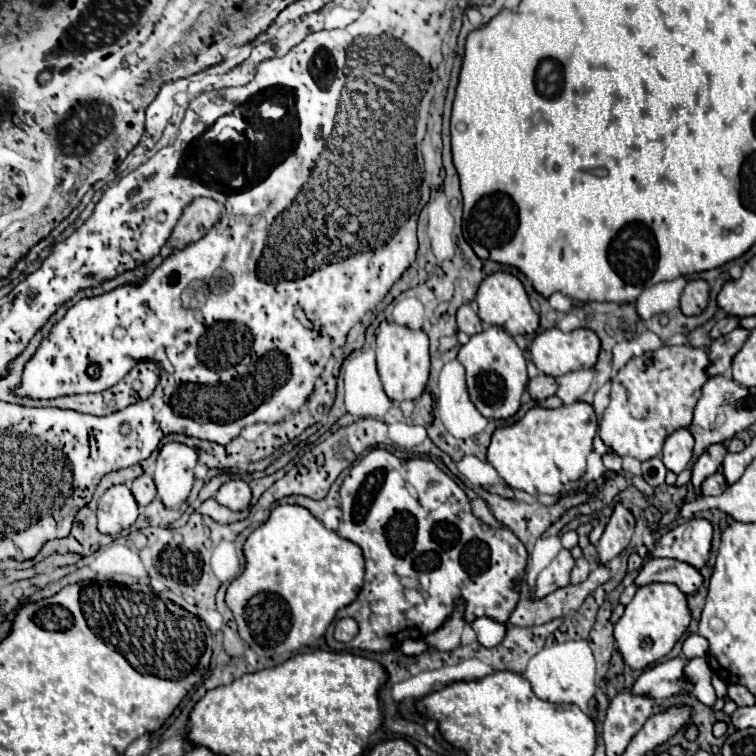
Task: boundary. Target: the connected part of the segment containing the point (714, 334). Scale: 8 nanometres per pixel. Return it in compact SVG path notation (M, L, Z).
M725 316L725 318L721 318L721 320L717 320L714 327L709 332L709 336L712 340L719 338L719 336L724 336L725 334L729 334L733 328L737 328L739 326L739 318L735 318L735 316Z

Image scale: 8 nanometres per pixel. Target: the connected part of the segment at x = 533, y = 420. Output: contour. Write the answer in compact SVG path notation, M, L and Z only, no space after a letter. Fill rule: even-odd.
M575 402L555 410L531 408L517 424L493 432L487 460L513 490L525 490L535 498L541 494L557 496L565 484L585 476L587 456L593 452L597 430L597 414L587 402Z

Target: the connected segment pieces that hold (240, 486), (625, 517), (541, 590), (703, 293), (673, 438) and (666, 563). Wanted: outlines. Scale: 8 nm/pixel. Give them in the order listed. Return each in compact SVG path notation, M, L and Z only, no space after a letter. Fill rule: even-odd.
M233 478L219 488L215 500L233 512L241 512L251 504L251 488L241 478Z
M617 504L613 510L613 516L597 544L597 554L599 554L599 564L609 564L611 558L619 556L631 542L635 528L635 518L633 514L623 506Z
M561 550L559 556L537 576L535 598L543 598L561 586L567 586L573 566L575 566L575 560L573 560L571 552Z
M689 280L681 294L681 312L687 316L699 316L709 302L709 284L705 280Z
M681 428L677 432L673 432L663 446L663 464L667 470L679 474L681 470L687 468L689 460L693 454L693 436L689 430Z
M651 558L641 570L635 580L637 586L647 586L653 582L671 582L679 586L679 590L687 596L697 594L703 584L703 576L697 568L691 568L685 562L671 560L671 558Z

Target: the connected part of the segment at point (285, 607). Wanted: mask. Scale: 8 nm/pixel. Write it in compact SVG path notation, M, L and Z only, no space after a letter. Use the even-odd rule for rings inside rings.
M277 506L269 520L249 534L243 552L247 566L227 588L225 602L237 620L239 636L259 658L273 658L275 654L289 654L299 648L313 646L325 634L337 610L351 604L363 586L365 564L361 548L351 540L341 538L337 532L327 530L309 510L301 506Z

